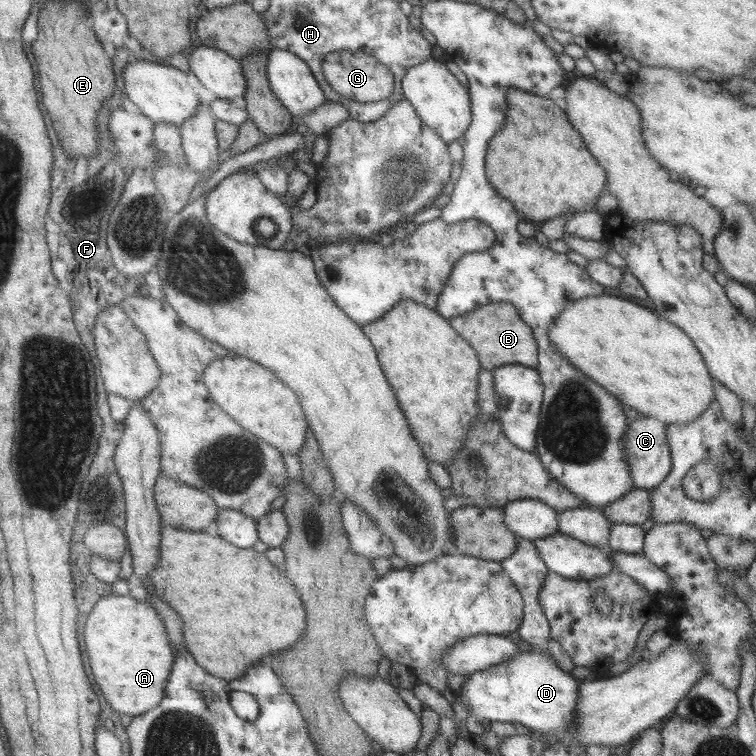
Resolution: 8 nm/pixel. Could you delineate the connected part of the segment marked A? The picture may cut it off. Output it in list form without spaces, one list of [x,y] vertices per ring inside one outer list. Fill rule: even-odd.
[[[110,594],[100,600],[85,627],[95,680],[117,713],[132,717],[145,714],[163,702],[173,674],[177,658],[170,634],[153,604],[130,595]]]

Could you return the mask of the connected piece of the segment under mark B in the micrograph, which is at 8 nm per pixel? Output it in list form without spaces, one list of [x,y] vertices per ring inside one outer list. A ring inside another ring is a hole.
[[[489,303],[463,315],[452,317],[449,324],[467,340],[477,353],[481,369],[492,371],[502,364],[519,363],[529,368],[537,365],[537,345],[531,329],[521,321],[511,303]]]

